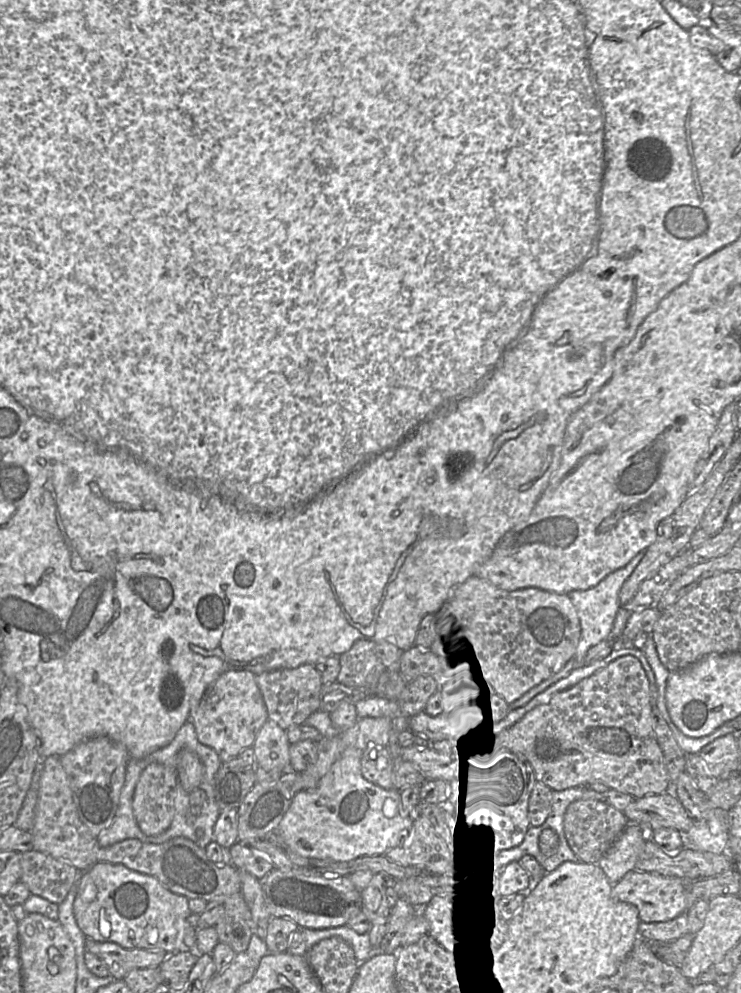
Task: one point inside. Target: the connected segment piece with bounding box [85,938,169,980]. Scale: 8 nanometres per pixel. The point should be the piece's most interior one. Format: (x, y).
(120, 961)

